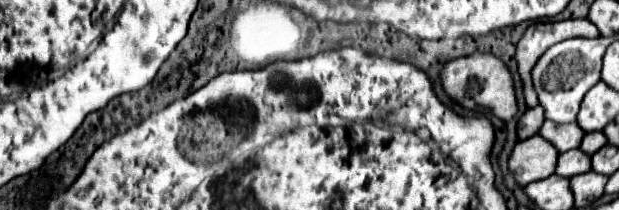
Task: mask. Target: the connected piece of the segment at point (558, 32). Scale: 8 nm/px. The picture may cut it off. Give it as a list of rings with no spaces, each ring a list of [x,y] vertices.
[[[568,19],[558,23],[532,23],[522,39],[516,45],[516,63],[518,63],[518,75],[524,85],[524,99],[528,107],[538,105],[538,97],[532,87],[530,69],[538,61],[538,57],[552,45],[572,39],[572,37],[598,37],[596,25],[592,25],[588,19]]]

